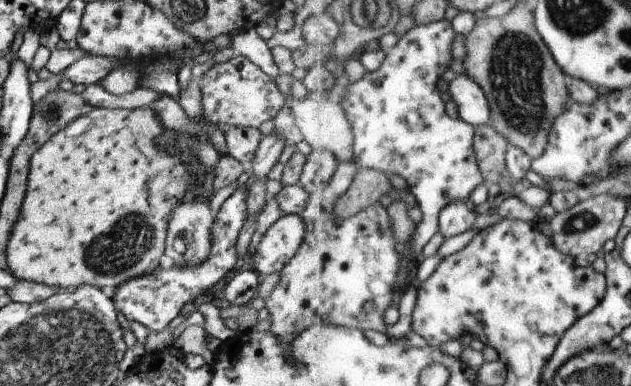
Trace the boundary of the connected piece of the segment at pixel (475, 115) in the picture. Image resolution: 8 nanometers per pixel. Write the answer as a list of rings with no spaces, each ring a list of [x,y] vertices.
[[[467,73],[456,76],[446,87],[456,102],[459,117],[478,127],[491,121],[491,107],[481,85]]]

